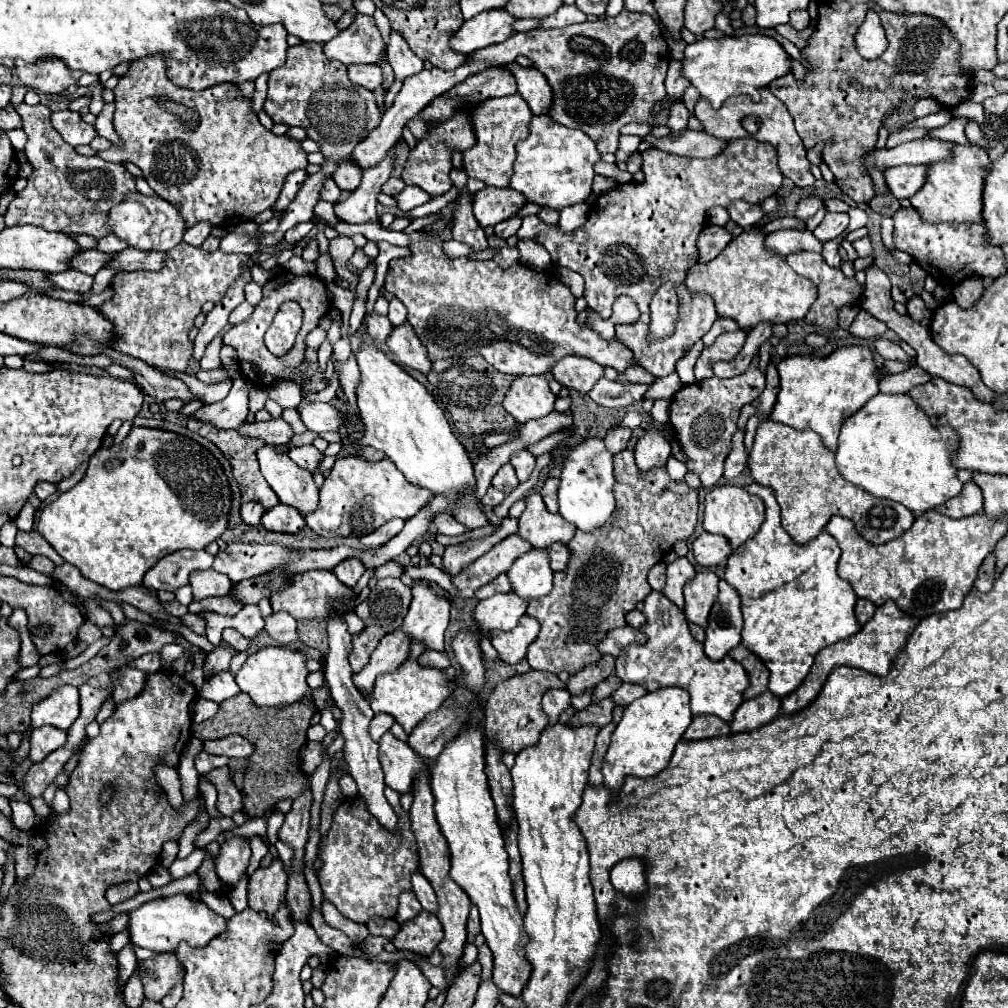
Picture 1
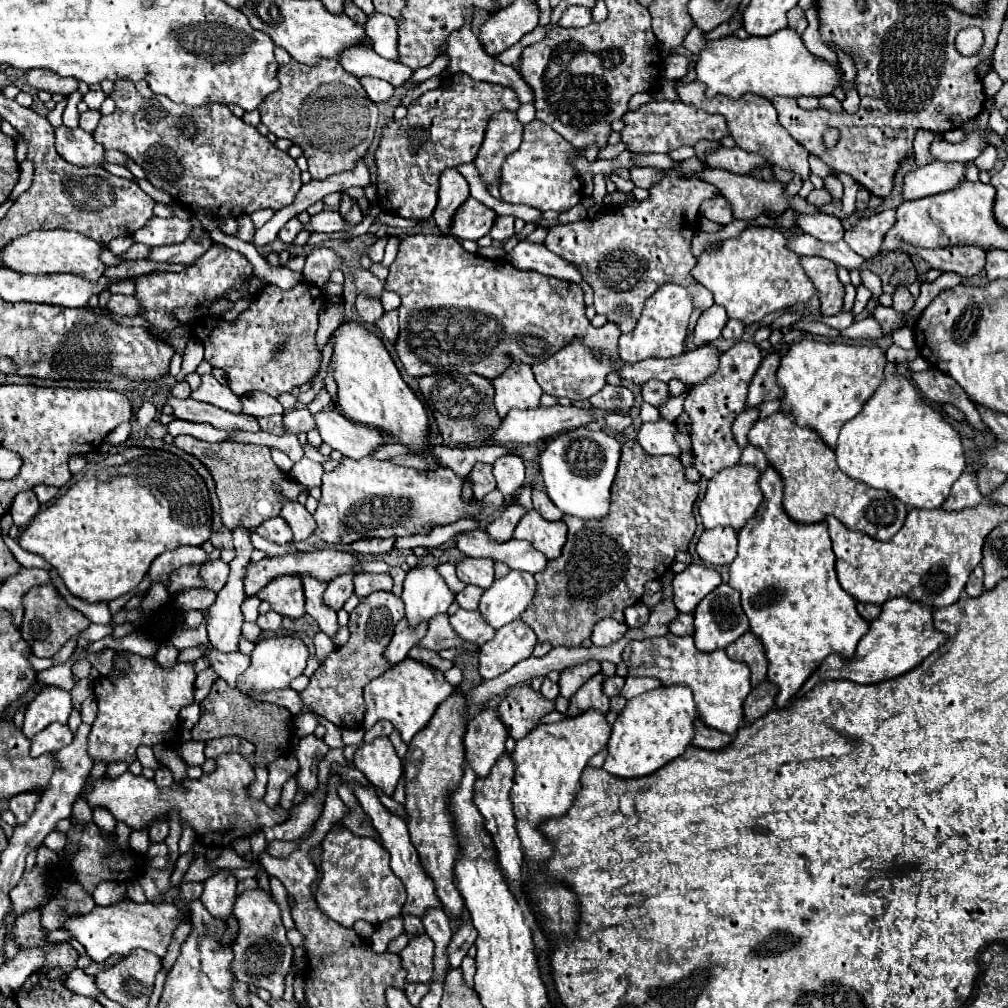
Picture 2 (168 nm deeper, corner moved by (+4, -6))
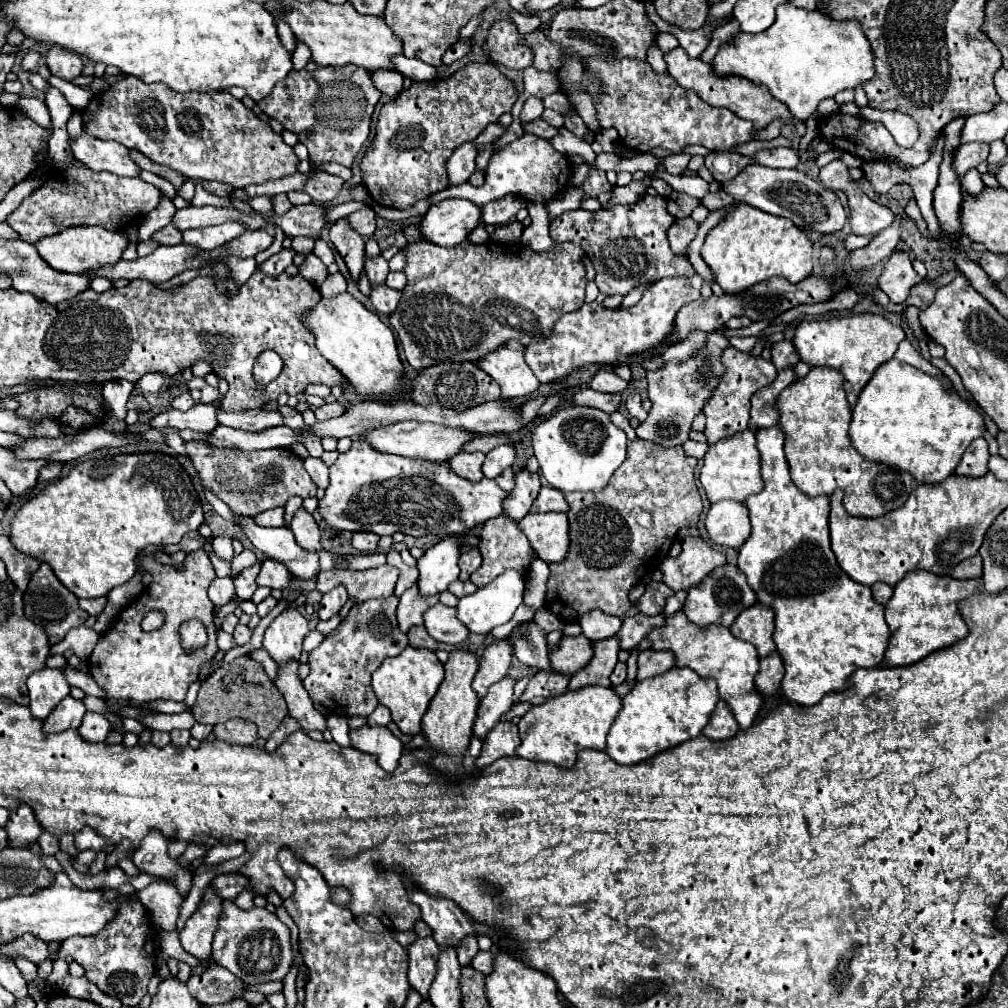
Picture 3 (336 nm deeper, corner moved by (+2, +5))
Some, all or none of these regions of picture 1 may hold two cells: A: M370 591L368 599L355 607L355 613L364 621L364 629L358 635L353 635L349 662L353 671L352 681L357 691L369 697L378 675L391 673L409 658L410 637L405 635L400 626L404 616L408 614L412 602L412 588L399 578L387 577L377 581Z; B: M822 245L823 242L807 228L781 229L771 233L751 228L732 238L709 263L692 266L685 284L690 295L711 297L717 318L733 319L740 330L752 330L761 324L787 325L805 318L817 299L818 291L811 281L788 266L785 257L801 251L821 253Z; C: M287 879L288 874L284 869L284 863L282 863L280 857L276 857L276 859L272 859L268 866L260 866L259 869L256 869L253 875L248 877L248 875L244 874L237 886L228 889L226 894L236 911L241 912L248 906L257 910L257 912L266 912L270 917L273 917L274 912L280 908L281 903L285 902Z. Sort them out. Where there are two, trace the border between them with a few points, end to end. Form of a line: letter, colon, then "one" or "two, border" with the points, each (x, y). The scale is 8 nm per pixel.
A: two, border (399, 628), (388, 632), (377, 643), (364, 666), (353, 673)
B: two, border (767, 233), (764, 238), (764, 247), (767, 250), (780, 254), (784, 258)
C: two, border (250, 876), (247, 882), (248, 905)

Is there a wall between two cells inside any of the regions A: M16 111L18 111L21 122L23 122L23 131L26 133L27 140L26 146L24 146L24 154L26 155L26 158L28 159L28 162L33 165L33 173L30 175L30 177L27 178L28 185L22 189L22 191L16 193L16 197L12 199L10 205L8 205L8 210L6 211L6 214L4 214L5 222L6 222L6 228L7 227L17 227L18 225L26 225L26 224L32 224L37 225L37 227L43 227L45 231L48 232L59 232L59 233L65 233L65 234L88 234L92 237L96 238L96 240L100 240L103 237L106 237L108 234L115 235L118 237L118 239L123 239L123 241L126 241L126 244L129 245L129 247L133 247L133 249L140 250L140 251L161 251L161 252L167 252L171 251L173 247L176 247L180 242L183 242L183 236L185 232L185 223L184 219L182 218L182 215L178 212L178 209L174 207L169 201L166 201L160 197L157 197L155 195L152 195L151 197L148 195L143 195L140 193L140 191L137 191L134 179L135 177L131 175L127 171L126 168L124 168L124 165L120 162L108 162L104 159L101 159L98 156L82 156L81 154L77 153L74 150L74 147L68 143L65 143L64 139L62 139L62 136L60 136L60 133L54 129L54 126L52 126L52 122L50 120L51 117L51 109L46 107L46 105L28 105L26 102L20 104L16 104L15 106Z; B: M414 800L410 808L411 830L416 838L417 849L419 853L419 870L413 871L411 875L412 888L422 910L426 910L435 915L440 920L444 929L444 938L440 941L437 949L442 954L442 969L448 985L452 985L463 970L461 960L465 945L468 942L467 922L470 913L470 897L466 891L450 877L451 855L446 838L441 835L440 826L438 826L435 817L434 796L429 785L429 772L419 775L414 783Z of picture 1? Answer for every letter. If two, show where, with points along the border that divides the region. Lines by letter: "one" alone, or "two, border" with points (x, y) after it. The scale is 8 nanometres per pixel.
A: two, border (135, 190), (130, 191), (108, 211), (106, 226), (110, 233)
B: two, border (419, 869), (433, 889), (437, 900), (436, 913)

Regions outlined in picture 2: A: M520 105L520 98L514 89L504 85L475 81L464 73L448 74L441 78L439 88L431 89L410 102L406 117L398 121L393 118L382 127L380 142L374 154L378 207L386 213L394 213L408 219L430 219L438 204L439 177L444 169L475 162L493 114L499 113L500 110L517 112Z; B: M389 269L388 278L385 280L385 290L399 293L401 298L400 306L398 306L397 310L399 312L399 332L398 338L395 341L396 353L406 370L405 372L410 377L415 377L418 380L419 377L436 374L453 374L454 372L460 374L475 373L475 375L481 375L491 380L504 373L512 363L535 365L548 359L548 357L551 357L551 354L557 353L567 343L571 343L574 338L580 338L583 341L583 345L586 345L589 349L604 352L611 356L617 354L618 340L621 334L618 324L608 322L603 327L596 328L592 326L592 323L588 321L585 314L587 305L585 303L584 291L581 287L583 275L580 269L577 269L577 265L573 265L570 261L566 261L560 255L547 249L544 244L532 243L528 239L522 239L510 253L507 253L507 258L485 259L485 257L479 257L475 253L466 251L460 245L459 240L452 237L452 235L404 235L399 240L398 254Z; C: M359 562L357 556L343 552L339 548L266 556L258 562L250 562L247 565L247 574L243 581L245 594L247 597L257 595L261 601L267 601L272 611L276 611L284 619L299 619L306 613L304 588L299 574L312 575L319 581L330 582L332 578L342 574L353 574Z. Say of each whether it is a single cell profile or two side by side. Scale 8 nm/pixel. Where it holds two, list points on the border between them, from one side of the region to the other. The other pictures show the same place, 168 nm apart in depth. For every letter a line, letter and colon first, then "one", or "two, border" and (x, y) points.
A: one
B: two, border (507, 257), (507, 260), (516, 268), (535, 270), (545, 275), (571, 280), (580, 284)
C: two, border (298, 575), (295, 573), (276, 576), (257, 594)

